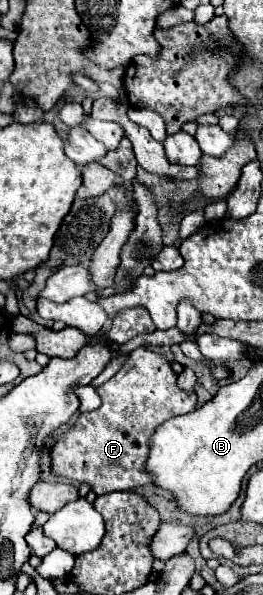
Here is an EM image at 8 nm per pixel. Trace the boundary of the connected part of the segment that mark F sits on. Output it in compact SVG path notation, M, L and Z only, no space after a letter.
M148 347L130 353L120 371L98 387L98 395L102 405L96 411L82 413L78 423L54 445L52 471L74 481L90 483L96 495L130 491L152 483L150 473L146 473L150 437L170 417L194 411L196 395L178 389L170 361Z

